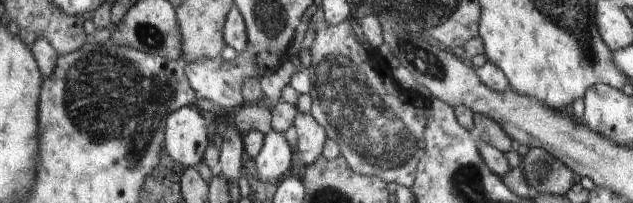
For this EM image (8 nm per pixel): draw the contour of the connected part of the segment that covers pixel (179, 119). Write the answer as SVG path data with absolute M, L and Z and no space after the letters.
M189 106L179 108L166 122L166 151L176 163L194 167L206 150L206 122Z

